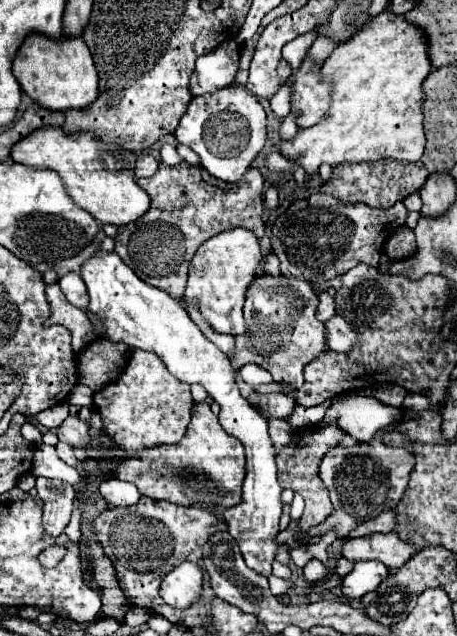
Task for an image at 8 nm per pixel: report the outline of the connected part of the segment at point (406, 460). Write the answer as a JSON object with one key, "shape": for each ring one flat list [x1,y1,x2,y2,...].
{"shape":[[380,432,370,442,364,444,358,442,352,448,332,448,322,458,322,464,318,468,318,474,330,492,332,514,322,524,310,528,306,534,312,538,324,536,332,526,336,526,344,540,348,538,348,532,354,526,372,520,386,510,392,510,404,496,412,466,414,466,412,454,404,448,384,446,380,440]]}

